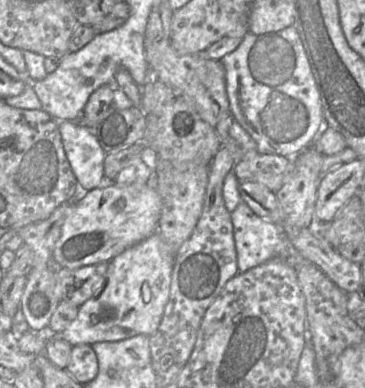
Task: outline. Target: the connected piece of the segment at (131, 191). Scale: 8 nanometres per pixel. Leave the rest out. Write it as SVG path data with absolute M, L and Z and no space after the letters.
M106 182L82 193L82 198L65 219L61 235L54 245L52 263L60 268L76 269L109 262L126 249L158 232L162 200L147 184Z

